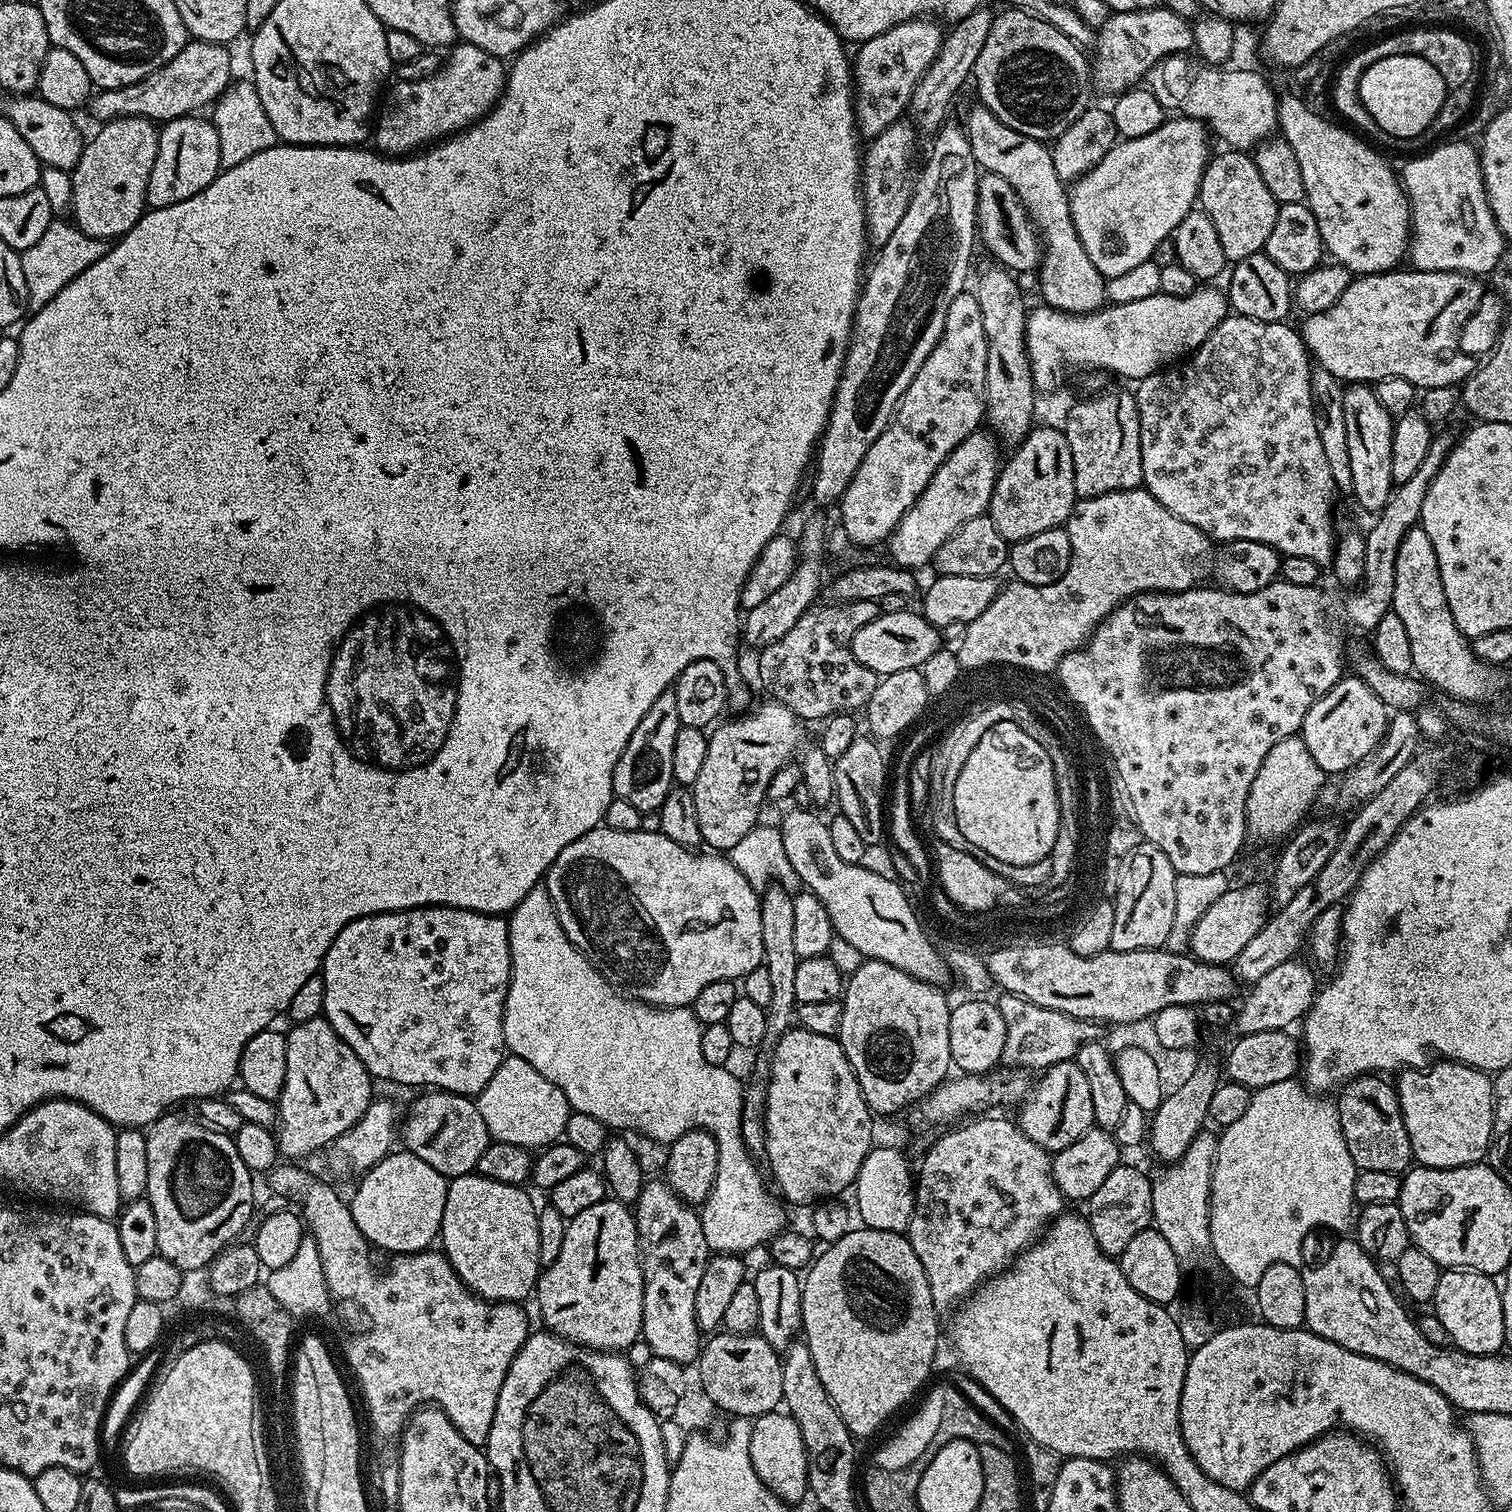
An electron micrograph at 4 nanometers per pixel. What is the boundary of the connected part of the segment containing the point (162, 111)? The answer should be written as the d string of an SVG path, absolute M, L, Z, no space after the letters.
M189 39L182 50L178 50L178 54L170 58L170 62L166 62L146 78L127 84L124 88L97 91L90 100L92 116L96 122L115 120L117 116L144 116L153 122L167 122L180 116L199 113L204 110L200 108L207 109L219 100L228 85L233 83L232 56L228 51L222 44Z

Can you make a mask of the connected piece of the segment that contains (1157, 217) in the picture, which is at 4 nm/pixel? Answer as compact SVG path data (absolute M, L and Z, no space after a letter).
M1131 88L1115 100L1117 101L1110 111L1116 131L1123 139L1108 151L1106 158L1102 158L1098 166L1094 166L1075 181L1068 194L1074 230L1078 230L1078 238L1086 248L1090 262L1098 266L1105 278L1122 270L1131 270L1133 266L1142 266L1142 262L1157 255L1156 247L1163 240L1165 243L1176 231L1178 222L1182 222L1182 218L1186 218L1186 214L1193 211L1200 195L1202 174L1210 159L1210 132L1201 120L1168 118L1172 120L1162 124L1166 110L1148 88Z

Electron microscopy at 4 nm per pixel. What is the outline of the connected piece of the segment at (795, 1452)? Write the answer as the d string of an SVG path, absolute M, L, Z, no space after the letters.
M768 1412L753 1419L748 1453L754 1470L768 1489L787 1504L808 1494L808 1455L797 1423L787 1413Z

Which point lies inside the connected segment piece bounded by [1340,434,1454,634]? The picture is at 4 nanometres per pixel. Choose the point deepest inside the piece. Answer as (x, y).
(1364, 605)

